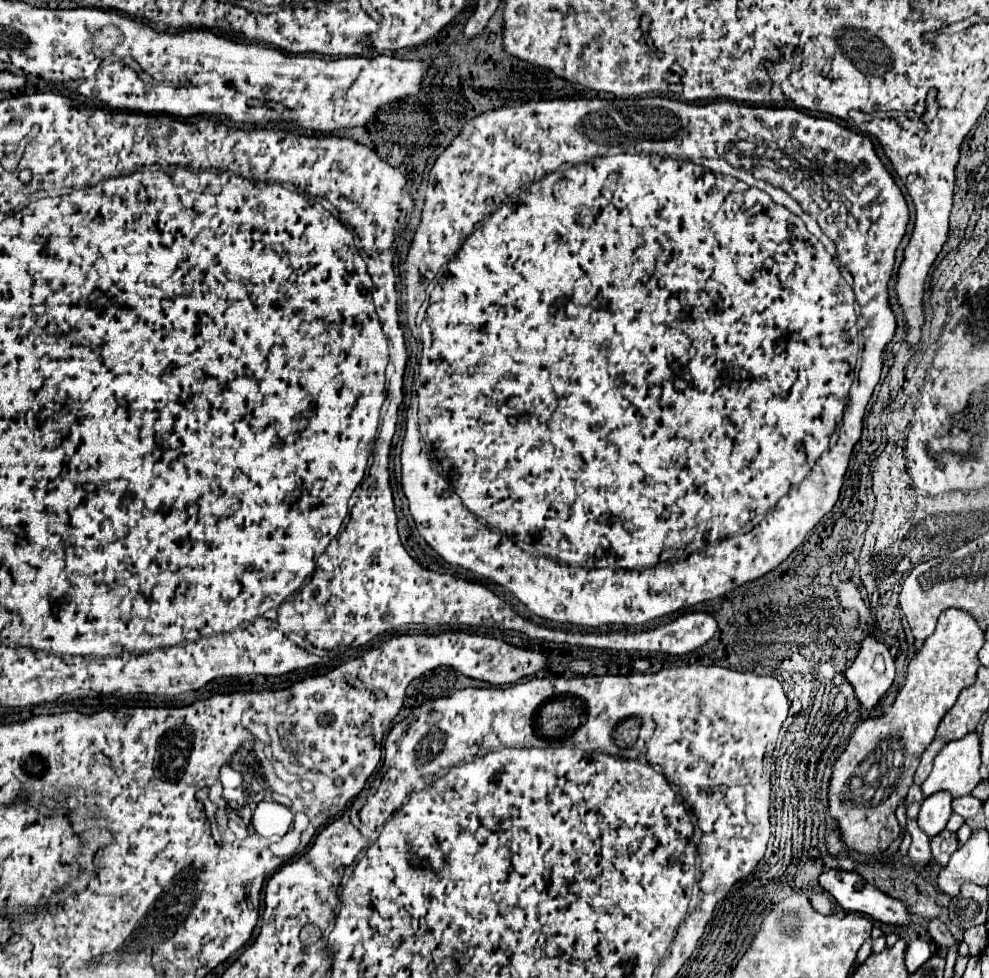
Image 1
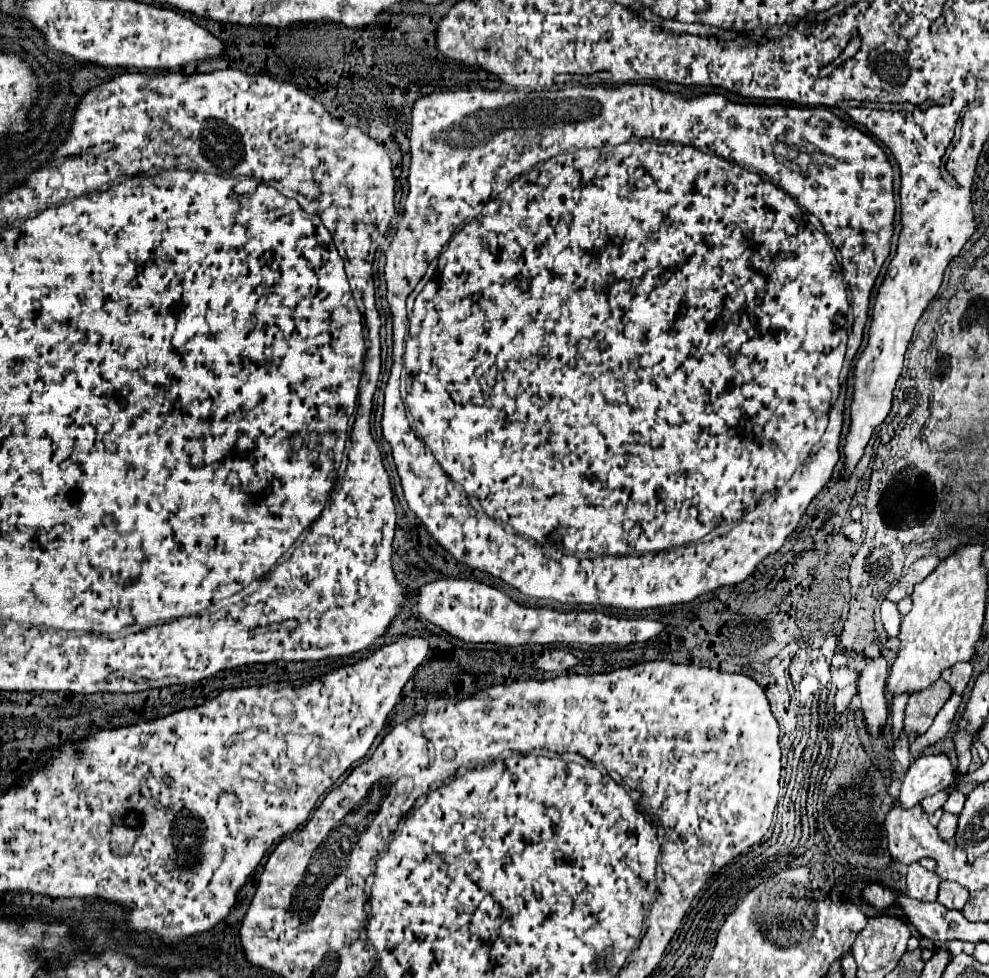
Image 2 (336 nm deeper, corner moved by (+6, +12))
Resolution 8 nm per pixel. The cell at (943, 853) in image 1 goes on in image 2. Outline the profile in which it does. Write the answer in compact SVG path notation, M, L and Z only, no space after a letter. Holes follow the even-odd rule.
M944 812L940 824L938 824L938 832L944 840L952 840L956 834L956 826L958 826L958 816L956 814L948 814Z

